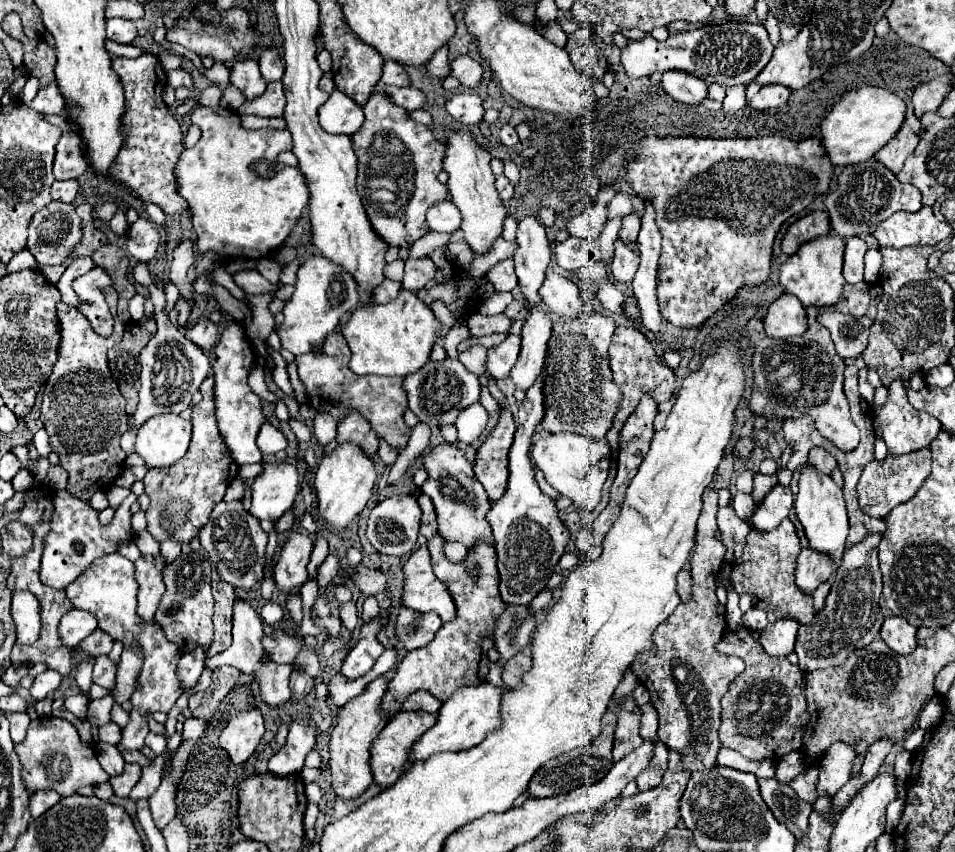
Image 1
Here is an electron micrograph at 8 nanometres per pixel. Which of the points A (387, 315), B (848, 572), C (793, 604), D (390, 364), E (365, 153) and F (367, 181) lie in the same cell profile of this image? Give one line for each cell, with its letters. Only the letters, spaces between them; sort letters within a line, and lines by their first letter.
A D
B
C
E F

